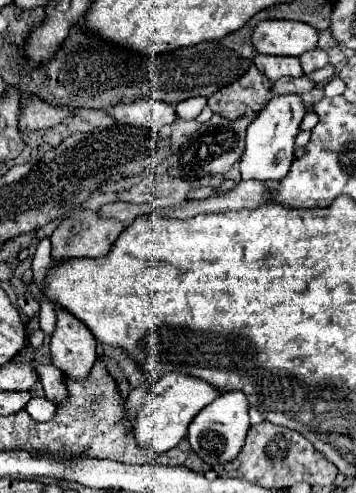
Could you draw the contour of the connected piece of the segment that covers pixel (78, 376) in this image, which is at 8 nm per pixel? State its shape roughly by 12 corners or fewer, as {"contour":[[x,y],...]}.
{"contour":[[66,310],[50,340],[52,364],[84,380],[96,362],[96,340]]}

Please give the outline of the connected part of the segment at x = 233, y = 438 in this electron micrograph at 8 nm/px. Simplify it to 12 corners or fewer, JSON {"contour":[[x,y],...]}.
{"contour":[[242,392],[220,394],[188,442],[212,466],[236,458],[250,420]]}

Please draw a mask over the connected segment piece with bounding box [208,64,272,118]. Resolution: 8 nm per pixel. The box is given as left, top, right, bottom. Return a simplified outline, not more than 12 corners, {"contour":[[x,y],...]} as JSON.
{"contour":[[254,64],[208,98],[212,112],[238,118],[260,112],[272,82]]}

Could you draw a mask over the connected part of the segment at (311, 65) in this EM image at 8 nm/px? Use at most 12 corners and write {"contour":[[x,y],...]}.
{"contour":[[320,48],[300,56],[304,74],[324,68],[328,54]]}

